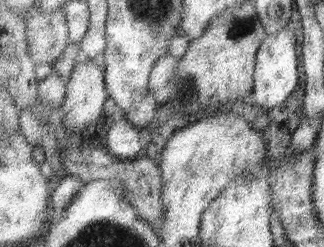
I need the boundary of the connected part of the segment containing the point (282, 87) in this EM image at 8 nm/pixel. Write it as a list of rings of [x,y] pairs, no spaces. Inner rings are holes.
[[[291,25],[279,33],[272,33],[264,39],[263,46],[257,55],[257,64],[254,71],[254,86],[249,102],[264,109],[277,109],[291,97],[297,89],[301,70],[299,70],[299,57],[297,57],[297,39],[293,34]]]

